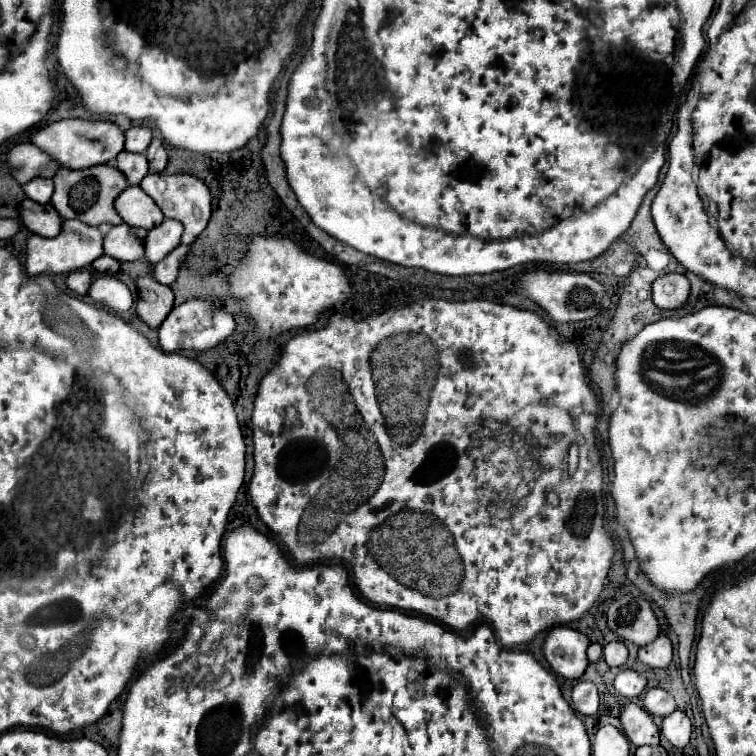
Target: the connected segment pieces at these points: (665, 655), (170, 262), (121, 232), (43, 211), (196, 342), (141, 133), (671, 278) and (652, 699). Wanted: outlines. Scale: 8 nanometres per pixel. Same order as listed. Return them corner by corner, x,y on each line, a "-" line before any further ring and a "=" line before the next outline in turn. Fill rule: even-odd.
659,634
657,640
651,642
651,646
639,648
639,662
645,664
647,668
661,670
667,668
671,660
673,660
673,646
665,634
=
181,244
181,248
175,248
169,256
165,256
157,266
153,266
153,276
157,282
161,284
167,284
171,286
177,278
177,272
179,272
179,262
181,258
187,254
187,246
=
127,224
113,226
103,240
105,254
119,262
135,262
143,258
143,240
147,232
143,228
131,228
=
23,200
19,206
19,218
27,230
45,238
53,238
61,232
63,218
55,212
51,204
37,204
33,200
=
189,300
183,302
181,306
173,308
171,314
163,320
163,324
157,328
159,334
159,344
165,352
175,352
175,350
207,350
229,338
235,330
235,318
233,314
215,308
207,300
=
135,126
125,132
125,150
135,152
135,154
143,154
147,150
147,146
151,144
151,138
153,138
153,134
149,128
=
663,274
651,286
651,298
659,308
679,308
687,302
689,280
683,274
=
651,688
651,690
647,690
647,694
643,698
643,708
651,716
665,718
677,710
677,704
675,704
675,698
669,692
665,692
663,688

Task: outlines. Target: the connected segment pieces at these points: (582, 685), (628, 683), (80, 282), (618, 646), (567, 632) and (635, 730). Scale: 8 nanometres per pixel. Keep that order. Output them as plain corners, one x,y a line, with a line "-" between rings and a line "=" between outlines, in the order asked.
579,680
579,684
575,684
575,688
573,688
573,708
581,716
589,716
589,714
597,712
599,692
597,692
593,682
=
621,670
617,676
615,676
615,682
613,682
613,688
619,696
625,696
625,698
637,698
647,686
647,678
635,670
=
77,270
77,272
71,272
67,276
67,288
73,290
75,294
83,296
87,292
87,288
91,286
91,280
93,280
93,274
89,270
=
609,642
605,646
605,662
611,666
611,668
621,668
625,662
627,662
627,646
623,642
=
555,626
549,630
543,654
547,662
551,664
555,674
561,674
563,678
581,678
587,668
587,646
589,638
569,626
=
627,704
621,710
621,724
635,746
659,746
659,728
641,706

